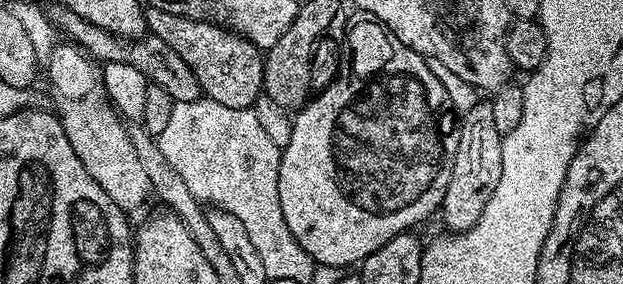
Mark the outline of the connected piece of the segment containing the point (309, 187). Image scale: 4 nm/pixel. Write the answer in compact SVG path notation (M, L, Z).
M371 16L361 17L361 22L353 21L347 27L346 43L352 51L348 54L348 63L343 63L342 72L324 90L317 93L307 104L300 107L298 113L292 118L292 131L290 132L290 144L282 148L280 155L280 167L278 168L278 200L282 200L282 216L286 216L286 226L290 232L294 232L294 240L312 257L312 261L321 266L346 266L355 267L364 261L386 240L394 236L411 231L412 226L424 222L432 213L439 211L444 204L446 196L446 184L450 184L450 172L454 168L454 160L458 152L458 114L453 109L450 96L438 77L429 66L429 59L412 50L394 32L390 32L382 22L376 21Z

